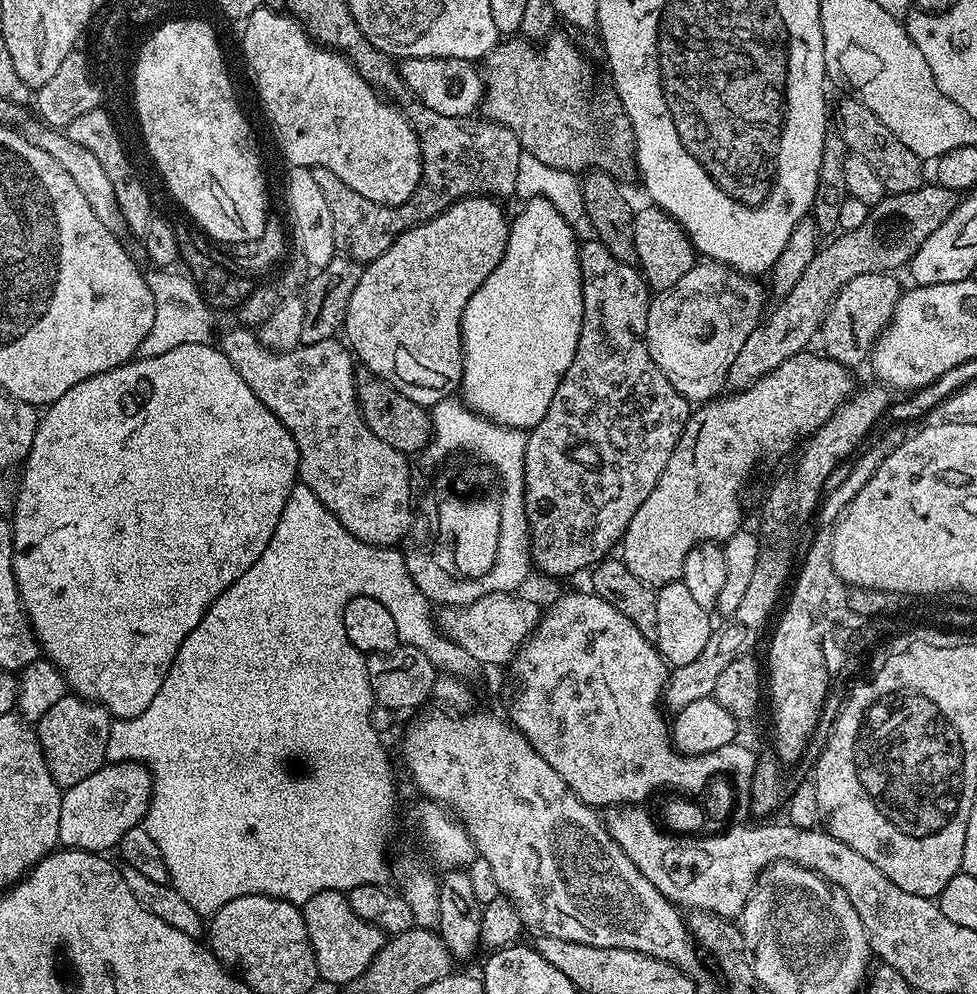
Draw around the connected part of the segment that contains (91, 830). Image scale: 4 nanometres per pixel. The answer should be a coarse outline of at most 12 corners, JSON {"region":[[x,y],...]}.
{"region":[[105,763],[63,789],[60,844],[97,854],[143,825],[152,774]]}

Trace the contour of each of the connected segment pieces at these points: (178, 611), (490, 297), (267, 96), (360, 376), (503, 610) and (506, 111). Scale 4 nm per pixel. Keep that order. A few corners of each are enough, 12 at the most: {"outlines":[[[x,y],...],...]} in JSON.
{"outlines":[[[206,343],[43,409],[43,655],[142,714],[300,455]],[[550,201],[511,217],[460,323],[477,416],[546,418],[584,313]],[[271,6],[244,28],[260,104],[294,168],[396,208],[417,129]],[[363,366],[356,402],[394,450],[423,453],[429,409]],[[511,592],[439,609],[480,666],[512,663],[542,608]],[[553,31],[484,57],[483,115],[521,149],[615,178],[636,141],[619,103],[604,132],[592,68]]]}

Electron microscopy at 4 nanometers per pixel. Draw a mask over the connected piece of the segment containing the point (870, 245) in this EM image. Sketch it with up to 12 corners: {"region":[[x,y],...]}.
{"region":[[935,182],[871,205],[761,319],[730,365],[748,388],[805,351],[843,284],[892,274],[954,214]]}

